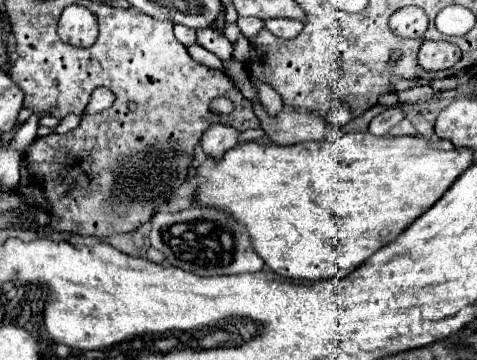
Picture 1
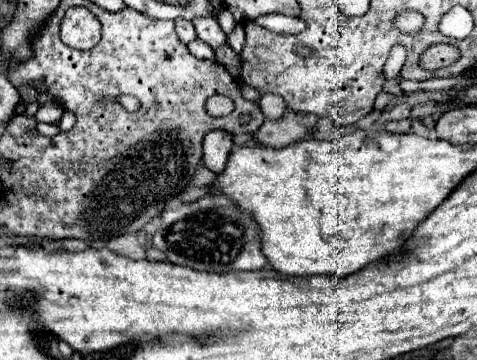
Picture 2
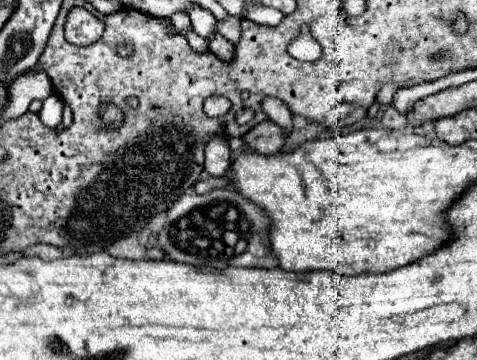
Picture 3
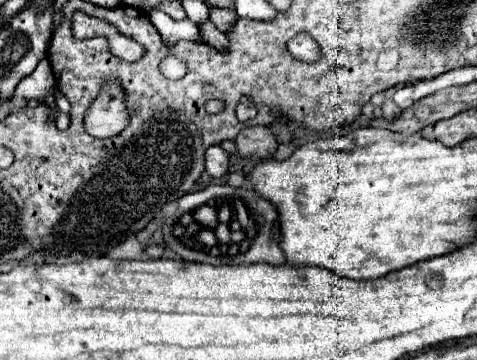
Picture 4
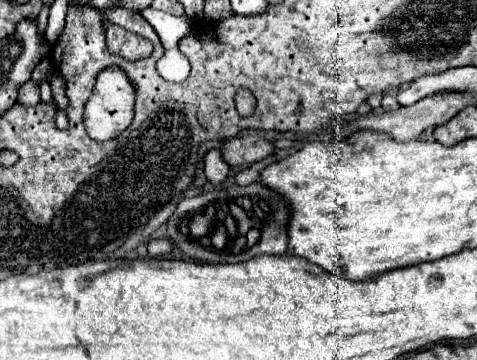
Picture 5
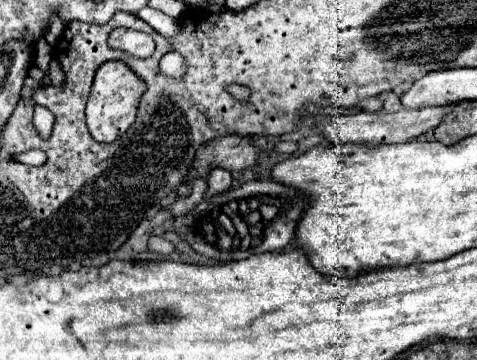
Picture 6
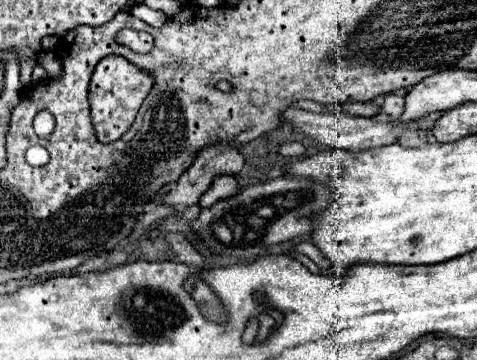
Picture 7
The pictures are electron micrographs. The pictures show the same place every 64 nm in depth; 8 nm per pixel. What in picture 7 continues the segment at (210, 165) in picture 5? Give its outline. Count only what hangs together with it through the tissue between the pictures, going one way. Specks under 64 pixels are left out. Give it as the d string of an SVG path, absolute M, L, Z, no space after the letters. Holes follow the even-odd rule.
M218 176L200 198L200 208L210 208L216 200L226 200L228 196L236 196L236 192L240 192L240 188L232 176Z

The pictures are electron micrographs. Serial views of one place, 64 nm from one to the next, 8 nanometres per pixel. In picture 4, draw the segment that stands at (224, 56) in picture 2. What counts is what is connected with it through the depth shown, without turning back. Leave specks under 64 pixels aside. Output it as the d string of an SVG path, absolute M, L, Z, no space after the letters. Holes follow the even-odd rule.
M212 22L204 24L204 28L200 28L200 34L202 34L202 40L218 50L226 50L228 46L228 40L226 40L226 34L222 34Z

